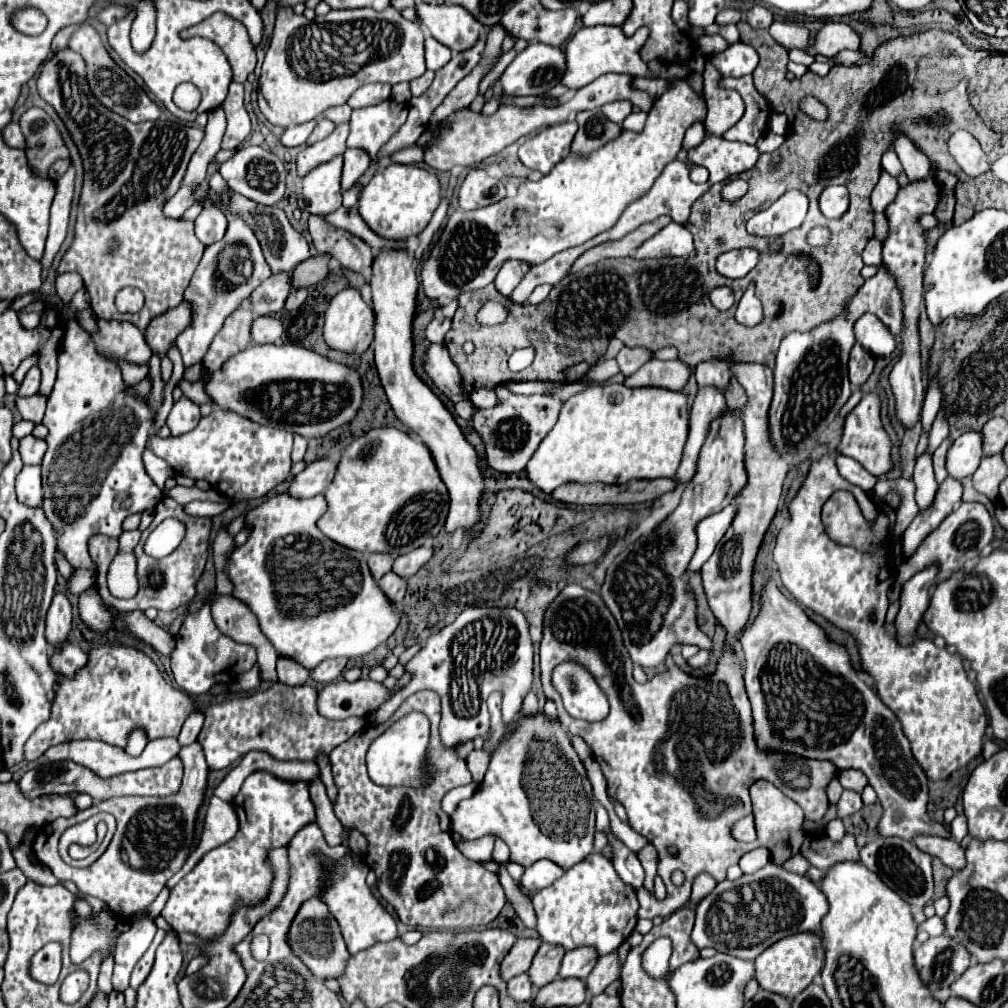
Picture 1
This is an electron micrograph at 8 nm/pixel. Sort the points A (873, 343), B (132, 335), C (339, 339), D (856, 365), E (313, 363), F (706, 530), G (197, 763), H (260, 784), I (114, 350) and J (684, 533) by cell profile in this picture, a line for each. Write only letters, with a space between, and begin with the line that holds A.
A
B I
C
D
E
F
G
H
J

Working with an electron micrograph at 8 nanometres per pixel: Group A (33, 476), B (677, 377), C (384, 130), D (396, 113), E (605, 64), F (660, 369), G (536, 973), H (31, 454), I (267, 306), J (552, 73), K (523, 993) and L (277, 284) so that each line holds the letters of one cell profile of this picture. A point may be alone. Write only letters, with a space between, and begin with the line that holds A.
A
B F
C D
E
G
H
I L
J
K

